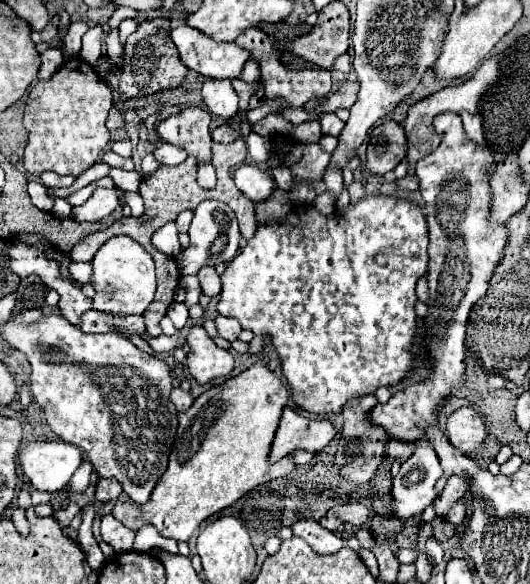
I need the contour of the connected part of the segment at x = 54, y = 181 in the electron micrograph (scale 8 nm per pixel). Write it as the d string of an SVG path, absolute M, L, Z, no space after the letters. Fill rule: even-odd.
M45 171L45 173L41 173L41 181L45 187L71 187L75 183L75 177L71 177L71 175L61 177L53 171Z

